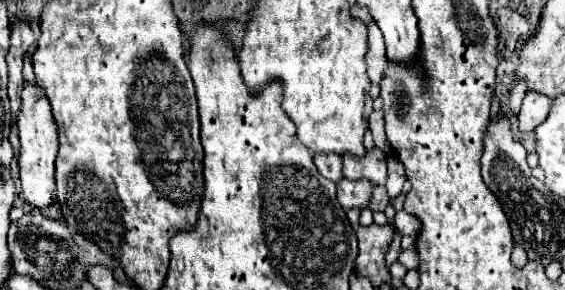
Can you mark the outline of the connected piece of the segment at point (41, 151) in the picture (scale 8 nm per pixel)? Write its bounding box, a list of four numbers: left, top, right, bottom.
[16,83,56,209]

